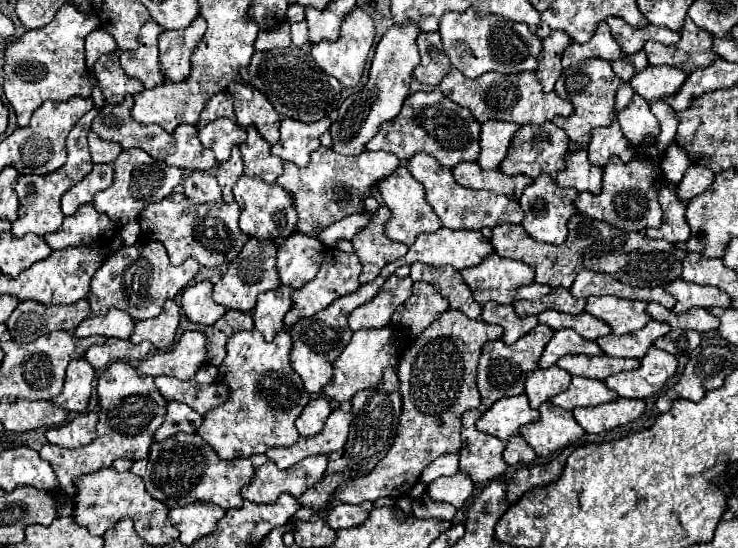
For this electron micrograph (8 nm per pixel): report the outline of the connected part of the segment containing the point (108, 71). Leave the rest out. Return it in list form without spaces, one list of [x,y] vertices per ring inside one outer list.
[[[109,52],[103,54],[95,62],[95,78],[99,82],[99,88],[105,96],[107,104],[121,104],[127,94],[137,94],[143,90],[143,84],[135,78],[129,78],[123,68],[119,66],[119,54]]]

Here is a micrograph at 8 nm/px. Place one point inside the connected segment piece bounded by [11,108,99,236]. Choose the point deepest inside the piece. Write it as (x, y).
(39, 213)

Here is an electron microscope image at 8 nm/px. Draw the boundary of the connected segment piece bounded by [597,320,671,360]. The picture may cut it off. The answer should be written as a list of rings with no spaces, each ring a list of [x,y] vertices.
[[[651,320],[643,330],[627,336],[603,336],[597,340],[597,344],[605,350],[605,354],[615,356],[615,358],[643,358],[647,350],[653,346],[653,342],[661,336],[665,336],[671,330],[669,324],[665,322],[655,322]]]

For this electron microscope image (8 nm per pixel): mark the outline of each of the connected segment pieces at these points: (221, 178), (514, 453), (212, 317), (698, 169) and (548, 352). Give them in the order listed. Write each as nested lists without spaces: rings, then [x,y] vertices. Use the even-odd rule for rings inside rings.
[[[233,148],[231,152],[231,158],[223,164],[219,164],[217,168],[217,182],[223,190],[223,202],[233,202],[233,184],[239,180],[239,176],[243,174],[243,158],[241,158],[241,152],[239,148]]]
[[[517,436],[515,440],[509,440],[507,446],[505,446],[505,452],[503,452],[503,460],[513,466],[513,464],[531,464],[535,460],[535,452],[531,450],[531,446],[521,438]]]
[[[203,280],[203,282],[197,282],[197,284],[189,286],[183,292],[181,306],[185,310],[185,316],[191,322],[203,324],[203,326],[211,326],[227,312],[227,308],[223,308],[221,304],[217,304],[211,298],[211,290],[213,290],[213,284]]]
[[[691,166],[683,180],[679,182],[679,188],[677,188],[677,194],[681,200],[689,202],[691,198],[695,198],[697,194],[705,192],[707,186],[711,186],[711,180],[713,180],[713,172],[703,168],[703,166]]]
[[[557,330],[555,336],[551,338],[551,342],[547,344],[539,366],[541,368],[549,368],[553,366],[559,358],[567,356],[567,354],[587,354],[587,356],[599,356],[603,354],[603,350],[589,340],[583,340],[579,334],[575,334],[573,330]]]

